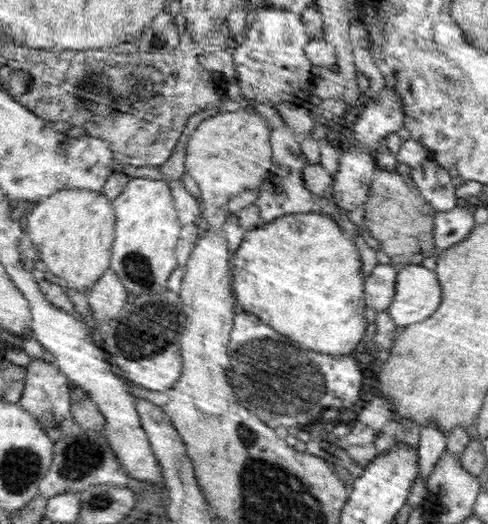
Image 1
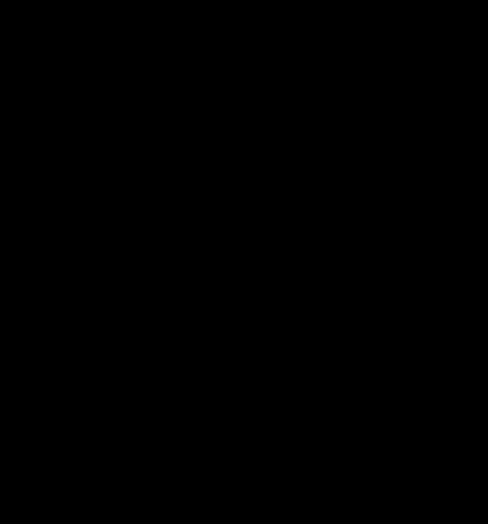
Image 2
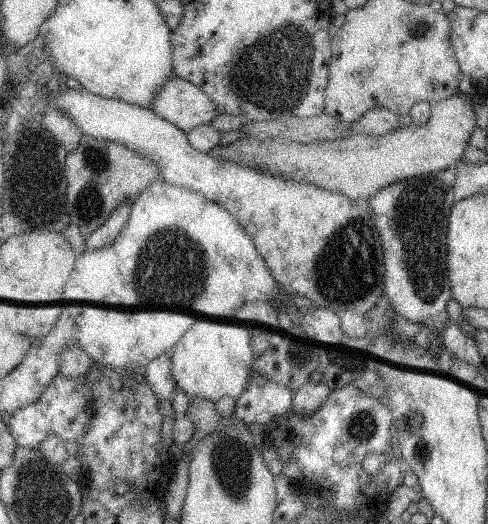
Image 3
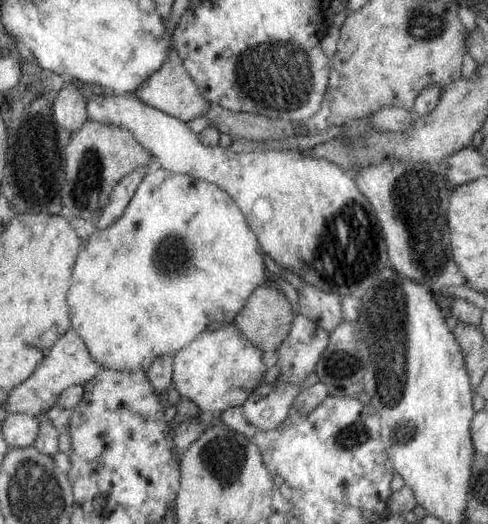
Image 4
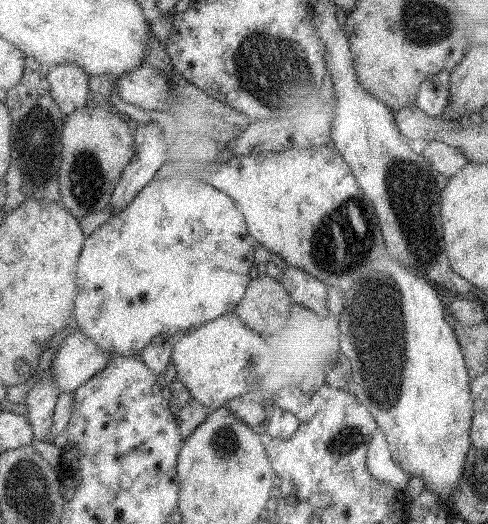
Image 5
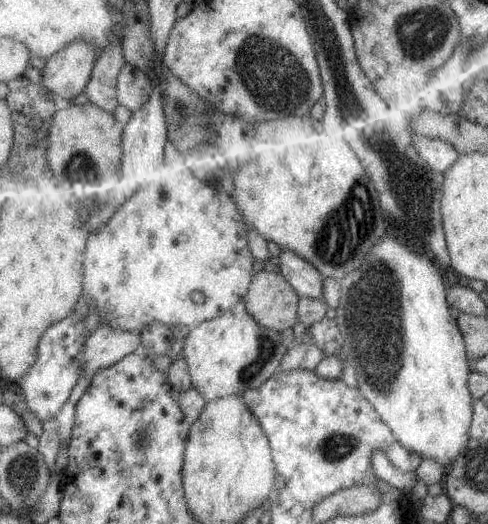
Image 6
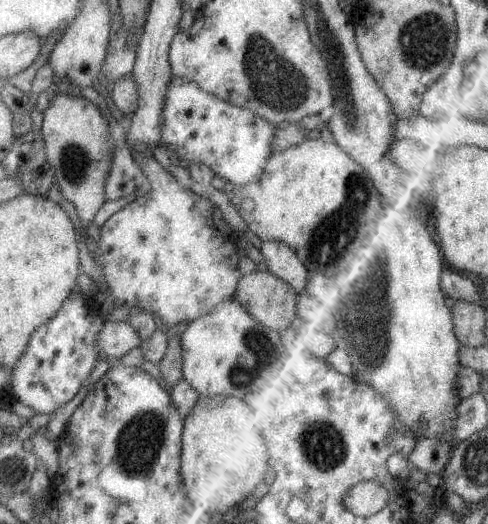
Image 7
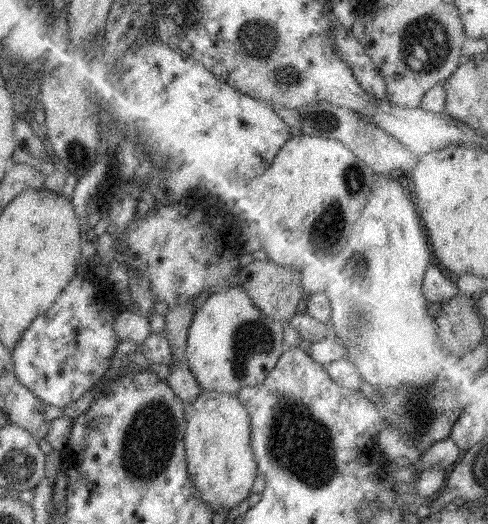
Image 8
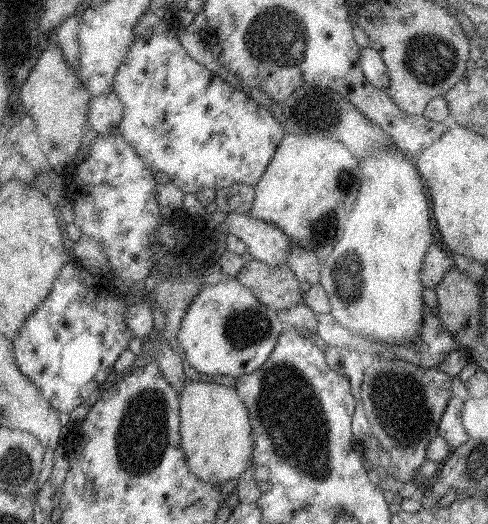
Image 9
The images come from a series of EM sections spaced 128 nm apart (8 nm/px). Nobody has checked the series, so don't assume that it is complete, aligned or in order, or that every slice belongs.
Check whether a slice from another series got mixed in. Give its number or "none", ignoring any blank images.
1

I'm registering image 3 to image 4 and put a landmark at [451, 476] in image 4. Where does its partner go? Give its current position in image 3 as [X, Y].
[459, 467]

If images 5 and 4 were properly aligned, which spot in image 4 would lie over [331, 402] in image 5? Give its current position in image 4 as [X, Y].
[333, 403]

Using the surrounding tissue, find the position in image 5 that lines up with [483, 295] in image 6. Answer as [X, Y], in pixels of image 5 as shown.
[479, 296]

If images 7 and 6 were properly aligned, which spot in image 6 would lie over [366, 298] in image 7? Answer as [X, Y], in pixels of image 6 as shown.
[367, 301]

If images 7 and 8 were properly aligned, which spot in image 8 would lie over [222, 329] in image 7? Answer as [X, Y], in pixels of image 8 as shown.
[226, 327]

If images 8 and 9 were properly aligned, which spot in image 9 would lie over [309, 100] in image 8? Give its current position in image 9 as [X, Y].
[311, 93]

